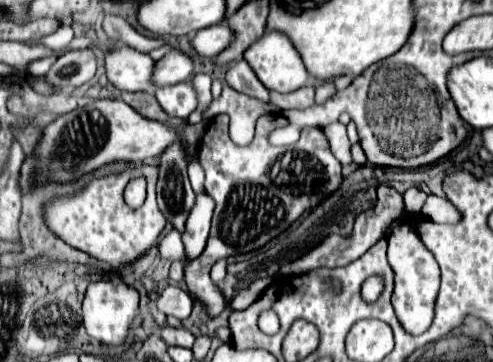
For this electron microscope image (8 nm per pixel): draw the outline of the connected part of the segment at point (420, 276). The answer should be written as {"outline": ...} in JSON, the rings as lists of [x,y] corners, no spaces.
{"outline":[[[394,221],[390,226],[387,258],[396,272],[396,286],[392,294],[392,306],[394,306],[396,318],[408,334],[414,334],[414,336],[422,334],[424,330],[428,330],[434,318],[434,300],[440,286],[440,268],[432,252],[428,252],[428,248],[414,232],[414,228],[400,221]]]}

